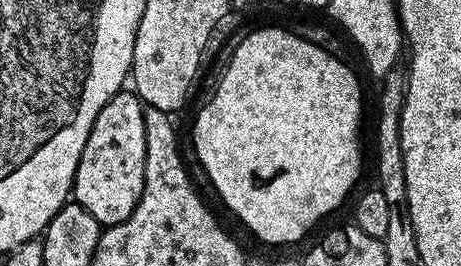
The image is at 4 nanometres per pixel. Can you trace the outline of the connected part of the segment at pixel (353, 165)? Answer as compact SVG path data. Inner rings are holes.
M267 26L264 30L255 30L248 38L239 42L239 47L231 54L231 63L215 90L215 95L203 106L203 111L195 120L195 154L203 165L209 181L215 185L223 202L260 238L263 242L295 242L303 238L326 214L331 214L346 198L359 178L359 169L363 158L359 155L359 117L363 114L363 90L359 87L359 78L339 58L331 55L330 49L320 43L310 42L298 33L290 34L287 30L278 30Z

